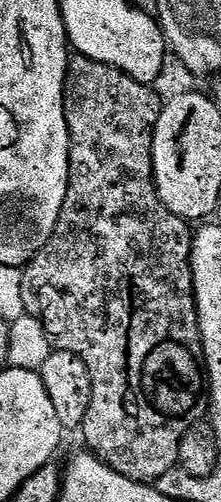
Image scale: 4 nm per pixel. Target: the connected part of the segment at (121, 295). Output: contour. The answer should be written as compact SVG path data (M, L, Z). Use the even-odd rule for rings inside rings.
M80 59L79 65L72 67L67 73L67 81L63 83L63 117L67 123L67 137L71 143L69 152L69 164L67 166L67 193L65 194L65 202L63 209L59 215L57 226L53 230L53 234L49 238L49 242L44 246L38 254L22 269L23 281L21 282L21 298L23 299L23 310L28 316L32 316L34 320L41 321L47 339L51 342L51 347L56 352L68 352L76 356L82 364L87 367L87 374L91 379L91 397L89 398L89 406L87 413L83 418L81 425L81 433L83 432L83 440L86 451L90 452L100 460L102 464L113 469L119 476L125 477L126 480L132 480L135 484L145 484L148 486L154 485L156 480L160 480L165 474L176 471L179 463L179 447L183 439L187 437L187 433L196 427L195 415L199 412L199 407L205 404L205 368L201 363L201 345L199 343L199 319L195 314L195 291L192 290L191 282L191 242L193 232L188 221L183 220L179 216L175 216L169 212L165 205L159 201L159 195L155 193L155 177L151 175L151 139L155 133L157 126L157 118L161 107L161 100L151 93L152 89L144 84L138 84L136 80L129 76L124 76L123 73L115 71L113 68L107 68L103 64L93 64L88 60Z

